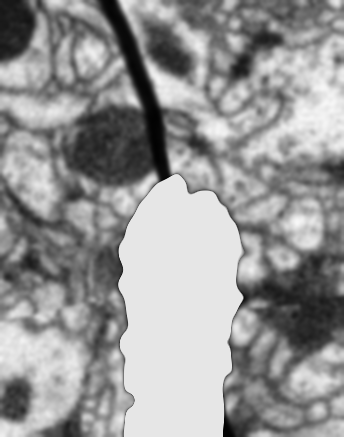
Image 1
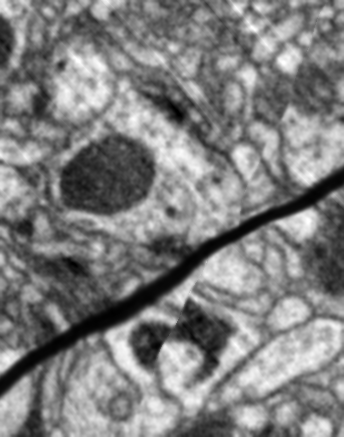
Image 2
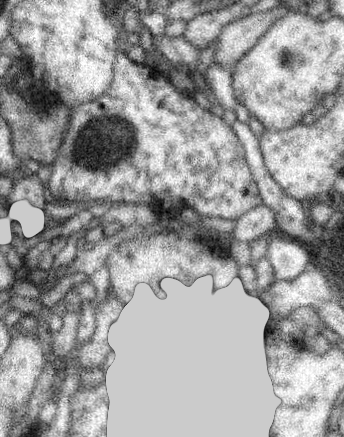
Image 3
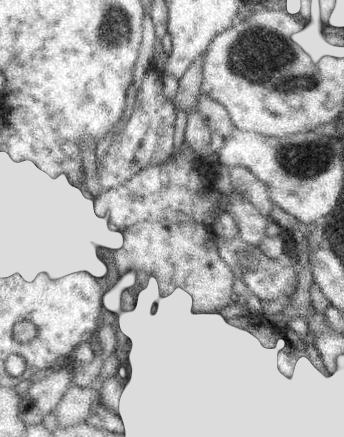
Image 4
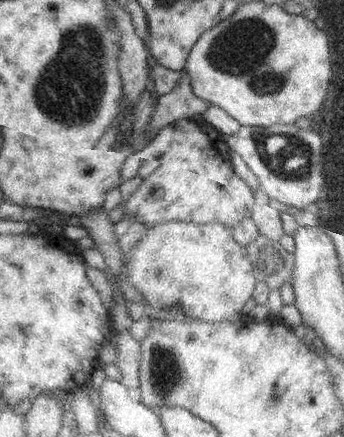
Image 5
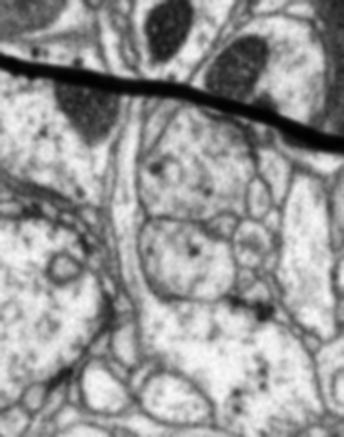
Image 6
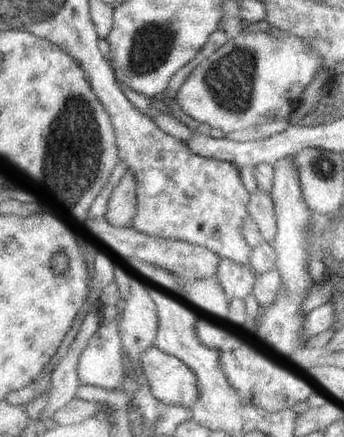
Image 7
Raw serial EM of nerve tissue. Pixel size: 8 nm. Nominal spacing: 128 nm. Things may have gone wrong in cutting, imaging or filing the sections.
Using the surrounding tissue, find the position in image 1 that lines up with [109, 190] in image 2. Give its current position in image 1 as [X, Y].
[115, 162]

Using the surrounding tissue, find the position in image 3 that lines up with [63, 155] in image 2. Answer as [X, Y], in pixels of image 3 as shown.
[65, 117]

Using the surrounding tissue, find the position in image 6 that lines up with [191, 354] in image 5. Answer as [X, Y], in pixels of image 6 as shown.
[183, 334]

